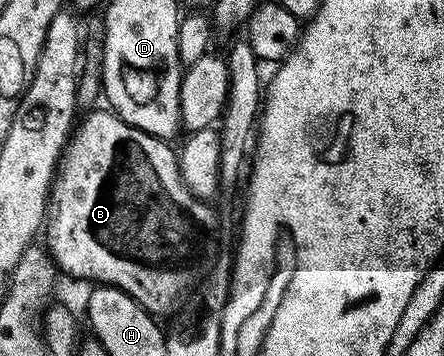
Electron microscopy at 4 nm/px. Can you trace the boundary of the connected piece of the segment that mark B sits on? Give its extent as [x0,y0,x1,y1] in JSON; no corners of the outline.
[44,111,220,318]

